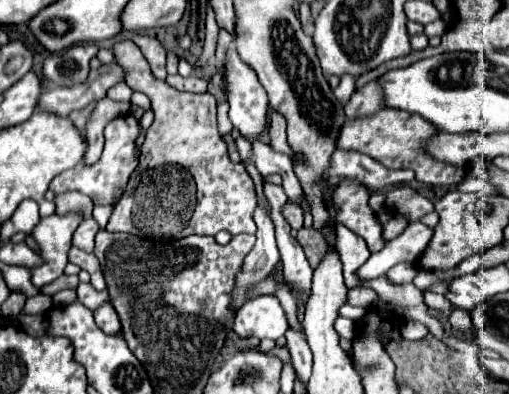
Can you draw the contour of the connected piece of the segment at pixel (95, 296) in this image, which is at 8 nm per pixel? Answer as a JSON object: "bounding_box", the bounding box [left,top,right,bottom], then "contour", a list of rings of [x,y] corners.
{"bounding_box":[77,281,109,311],"contour":[[[79,281],[79,285],[77,285],[77,301],[83,303],[87,309],[93,311],[93,309],[97,309],[101,303],[109,301],[109,295],[107,295],[105,291],[97,291],[97,289],[93,289],[91,283],[83,283],[83,281]]]}

